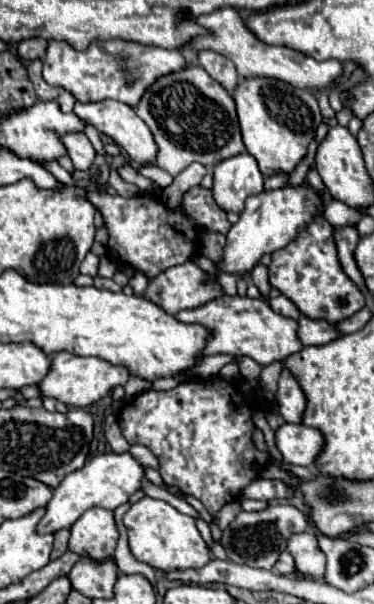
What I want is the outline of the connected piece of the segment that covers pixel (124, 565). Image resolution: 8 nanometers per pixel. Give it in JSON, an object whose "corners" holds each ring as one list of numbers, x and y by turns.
{"corners":[[125,503,114,511,114,520,119,531,119,539,113,557,121,573,141,574,155,586,155,569,146,563,140,563,129,549,126,527,122,523,123,515,129,508,130,503]]}

